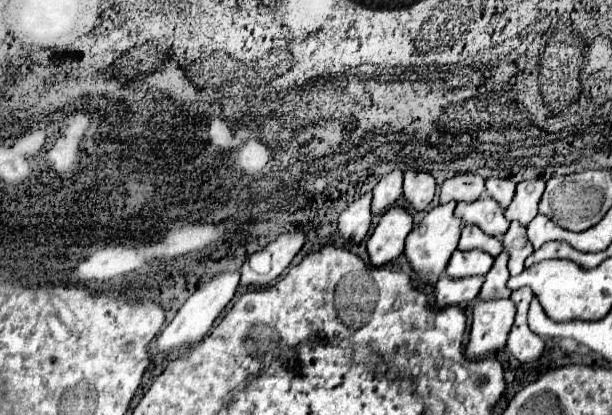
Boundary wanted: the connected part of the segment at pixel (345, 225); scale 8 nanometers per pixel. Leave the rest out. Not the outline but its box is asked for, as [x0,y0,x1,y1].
[339,193,371,241]

